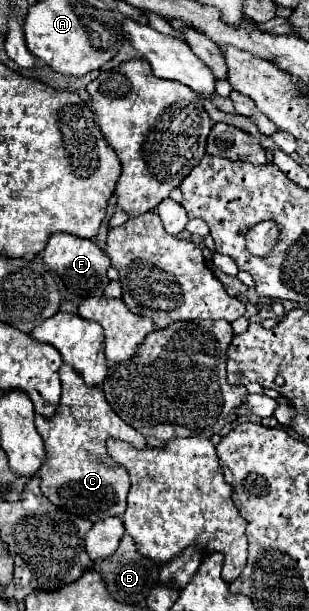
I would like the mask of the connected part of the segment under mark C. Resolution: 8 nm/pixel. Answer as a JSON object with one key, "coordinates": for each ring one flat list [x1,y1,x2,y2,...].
{"coordinates":[[62,364,60,380,62,398,56,414,52,418,36,416,36,428,46,444,46,462,38,472,42,492,52,504,90,522,98,522,108,516,122,516,126,510,130,478,126,468,108,456,106,440,118,438,140,450,146,448,146,440,140,432,120,420,108,406,100,388,88,388,74,368]]}

